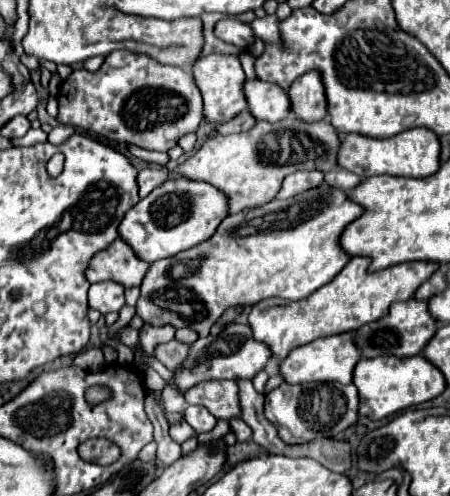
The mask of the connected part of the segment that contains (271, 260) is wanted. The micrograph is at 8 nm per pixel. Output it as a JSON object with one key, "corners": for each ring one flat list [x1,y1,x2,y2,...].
{"corners":[[325,181,319,187,313,187,309,191,303,191,301,195,295,195,293,201,297,201,295,203,299,209,297,213,289,209,287,199,273,199,261,207,253,207,237,215,229,215,221,221,213,237,209,237,207,241,195,245,193,249,181,251,175,257,167,257,157,263,151,263,141,283,137,315,151,325,169,323,177,329,191,327,201,337,207,337,213,323,231,305,253,305,269,297,297,301,297,299,305,299,307,295,311,295,313,291,329,283,351,259,349,253,341,247,339,237,349,223,353,223,359,215,363,215,363,207,351,201,347,191,329,187]]}

